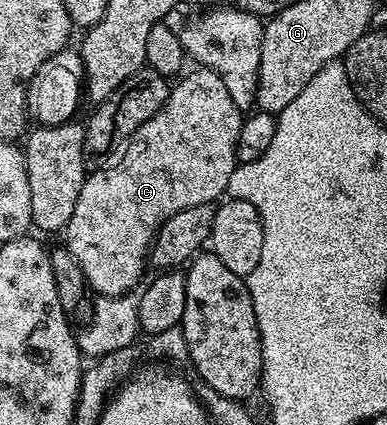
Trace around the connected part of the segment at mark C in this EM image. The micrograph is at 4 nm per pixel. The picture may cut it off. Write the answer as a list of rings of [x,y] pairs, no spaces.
[[[193,68],[193,71],[191,70],[176,79],[176,82],[178,81],[177,86],[175,82],[175,85],[169,91],[163,108],[159,108],[159,112],[155,112],[155,116],[151,116],[151,120],[147,120],[147,124],[139,127],[129,137],[128,142],[124,143],[123,149],[120,151],[120,154],[122,153],[121,159],[118,162],[113,162],[110,166],[105,166],[102,170],[95,171],[94,174],[92,171],[85,175],[85,183],[79,192],[79,200],[75,204],[75,212],[71,212],[69,225],[63,231],[63,237],[65,237],[63,238],[63,245],[69,249],[71,256],[75,256],[79,268],[83,268],[83,276],[88,280],[90,291],[94,295],[119,297],[121,294],[126,294],[136,287],[141,282],[139,281],[141,273],[147,270],[149,248],[153,245],[153,237],[157,235],[157,229],[171,216],[175,216],[175,212],[179,212],[183,208],[191,208],[195,204],[216,203],[218,201],[217,197],[220,194],[224,195],[229,189],[231,172],[239,165],[237,160],[237,141],[241,131],[243,111],[237,107],[235,100],[231,100],[231,92],[227,92],[227,86],[223,84],[223,80],[219,80],[219,76],[214,70],[206,70],[204,68]]]

